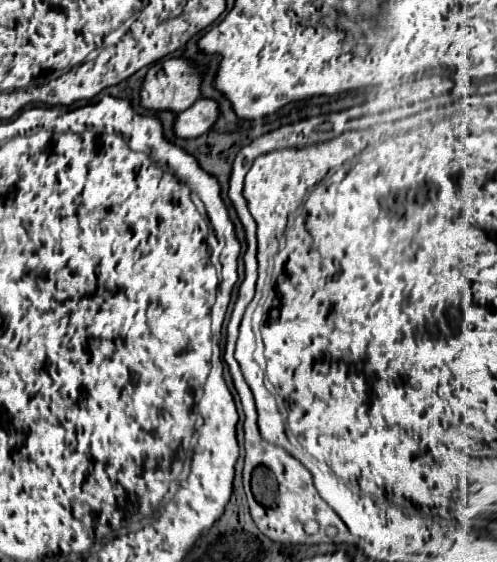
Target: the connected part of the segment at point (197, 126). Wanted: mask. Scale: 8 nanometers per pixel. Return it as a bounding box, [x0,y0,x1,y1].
[173,99,219,139]

